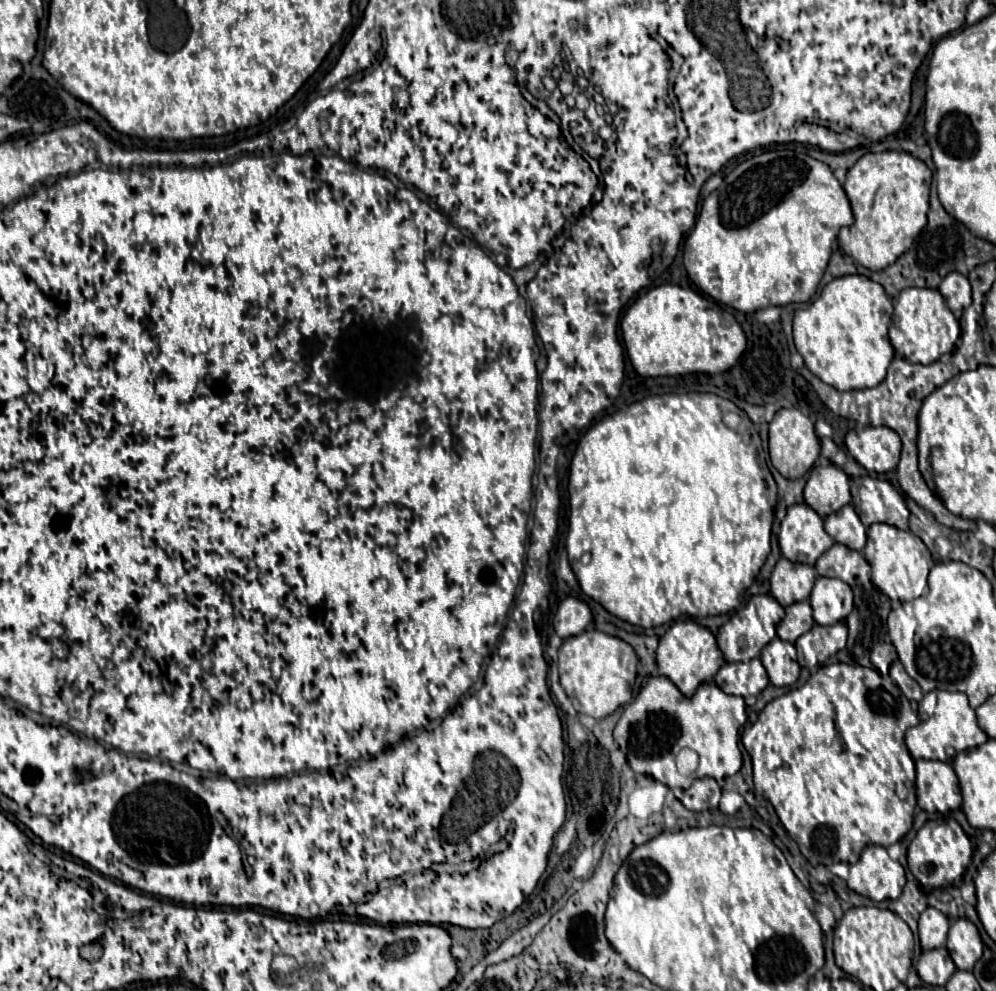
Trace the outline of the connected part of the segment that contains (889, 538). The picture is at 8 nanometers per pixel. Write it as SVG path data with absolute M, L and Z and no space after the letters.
M873 524L867 528L867 546L865 558L871 564L871 582L887 594L893 602L915 600L927 588L929 574L929 554L927 546L913 534L899 530L889 524Z

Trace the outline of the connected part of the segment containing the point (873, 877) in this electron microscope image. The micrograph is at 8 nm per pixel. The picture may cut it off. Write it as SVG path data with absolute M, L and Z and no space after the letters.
M871 844L861 852L861 858L849 868L847 878L847 886L853 892L875 902L899 898L905 882L903 866L889 858L887 850L877 844Z

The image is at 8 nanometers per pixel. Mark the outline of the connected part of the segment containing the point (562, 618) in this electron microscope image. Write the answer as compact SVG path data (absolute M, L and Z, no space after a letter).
M565 598L559 604L559 610L553 618L553 626L559 638L581 634L589 626L589 622L591 622L591 610L585 602L577 598Z

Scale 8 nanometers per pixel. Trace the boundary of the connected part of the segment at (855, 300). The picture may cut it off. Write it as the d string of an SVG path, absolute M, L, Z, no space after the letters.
M849 274L831 280L817 300L799 308L793 318L793 340L805 366L825 384L837 390L861 390L877 386L893 360L889 324L893 302L885 288L867 276Z

